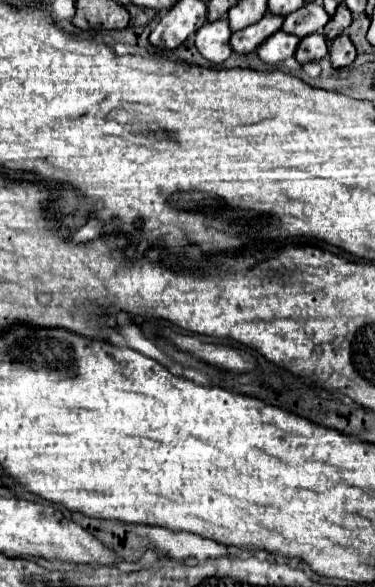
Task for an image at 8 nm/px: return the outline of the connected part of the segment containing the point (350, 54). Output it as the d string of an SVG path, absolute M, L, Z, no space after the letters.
M339 34L339 36L333 40L331 50L329 50L329 56L331 56L333 68L349 66L349 64L355 60L355 46L353 46L353 42L349 40L347 34Z

